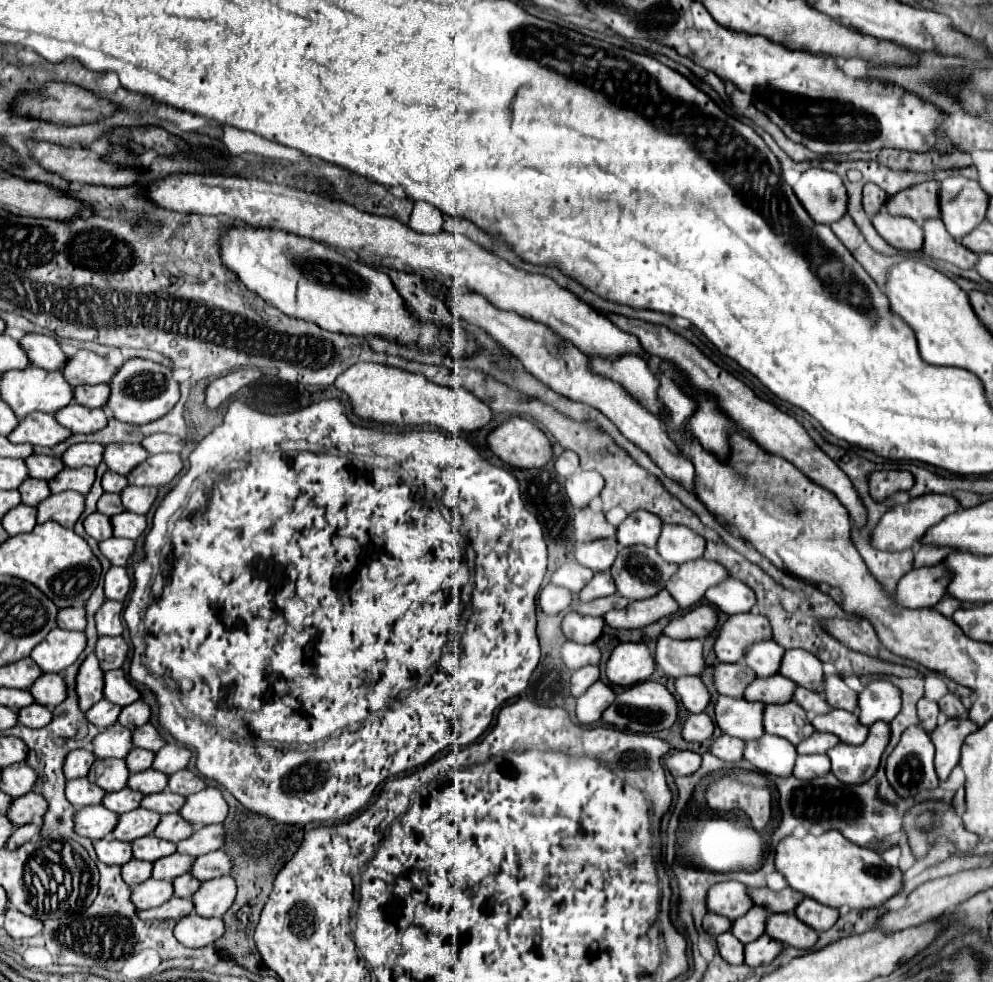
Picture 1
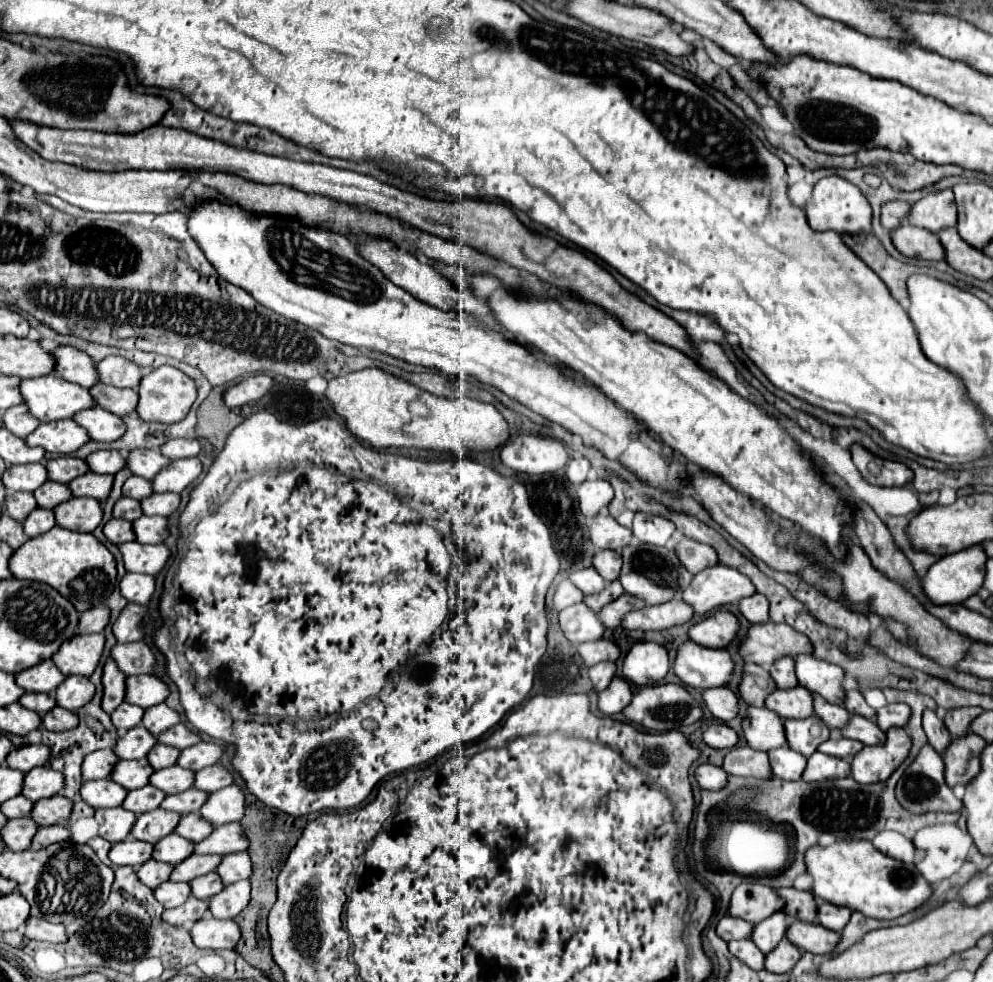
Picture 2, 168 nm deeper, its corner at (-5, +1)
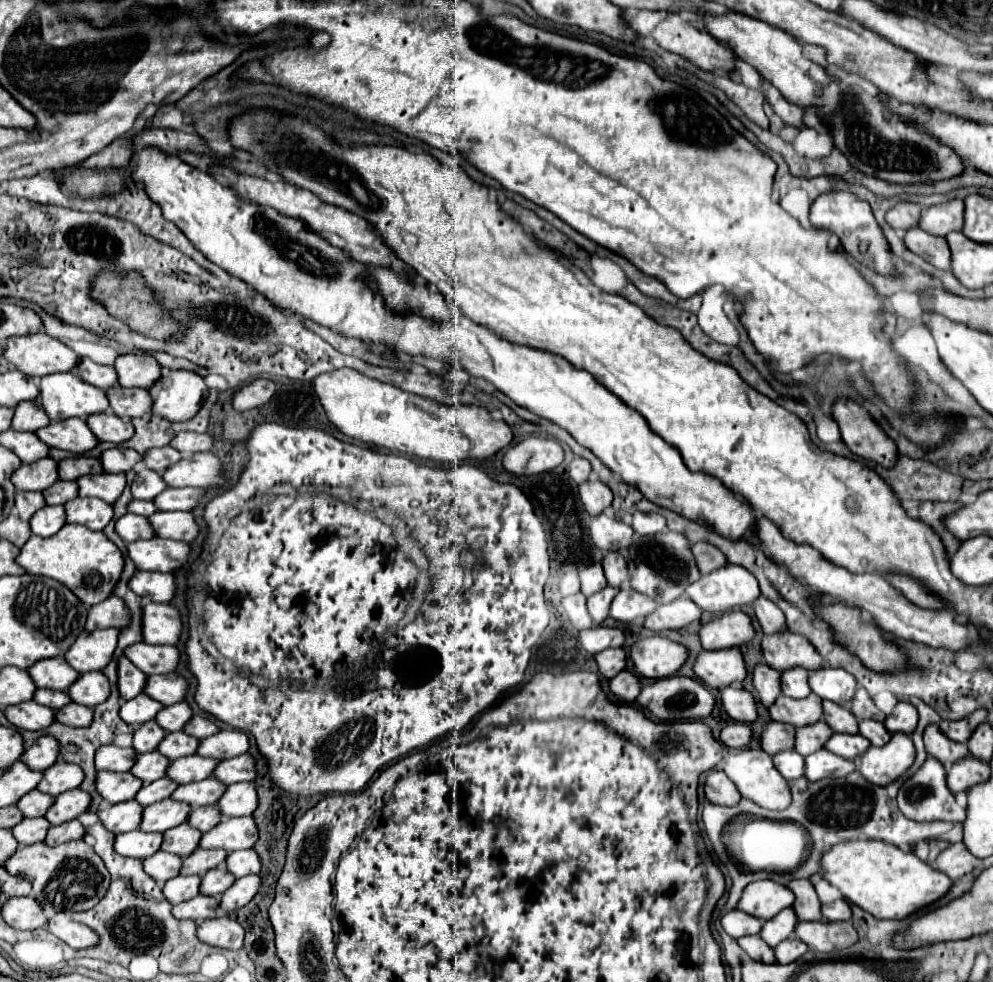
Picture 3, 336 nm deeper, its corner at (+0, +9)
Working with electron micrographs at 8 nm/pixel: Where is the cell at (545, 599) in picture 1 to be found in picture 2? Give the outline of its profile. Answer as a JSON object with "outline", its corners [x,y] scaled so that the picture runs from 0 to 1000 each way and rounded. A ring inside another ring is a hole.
{"outline":[[[567,590],[567,592],[563,594],[563,598],[559,600],[557,614],[559,614],[559,620],[565,622],[565,620],[569,620],[569,618],[573,618],[573,616],[579,616],[579,614],[587,612],[587,608],[589,608],[589,606],[587,606],[573,590]]]}

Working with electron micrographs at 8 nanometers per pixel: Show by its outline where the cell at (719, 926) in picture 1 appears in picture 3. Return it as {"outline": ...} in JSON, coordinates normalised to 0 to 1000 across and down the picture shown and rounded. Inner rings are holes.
{"outline":[[[743,926],[733,928],[733,930],[727,934],[725,940],[727,940],[727,946],[729,946],[735,954],[739,954],[739,956],[749,954],[749,952],[763,952],[763,948],[767,946],[767,940],[765,940],[763,936],[751,932],[751,930],[743,928]]]}

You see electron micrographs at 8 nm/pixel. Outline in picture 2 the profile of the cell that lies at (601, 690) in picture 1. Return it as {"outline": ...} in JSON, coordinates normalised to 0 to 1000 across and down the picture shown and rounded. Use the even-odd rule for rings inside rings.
{"outline":[[[619,689],[611,702],[603,706],[603,724],[607,728],[623,728],[627,720],[635,714],[637,706],[627,689]]]}

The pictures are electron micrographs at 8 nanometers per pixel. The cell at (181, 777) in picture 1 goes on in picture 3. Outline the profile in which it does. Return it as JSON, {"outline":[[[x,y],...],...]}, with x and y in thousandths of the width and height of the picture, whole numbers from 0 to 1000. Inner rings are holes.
{"outline":[[[240,769],[234,773],[226,773],[216,781],[213,789],[226,799],[240,797],[240,795],[254,795],[256,793],[256,773],[252,769]]]}

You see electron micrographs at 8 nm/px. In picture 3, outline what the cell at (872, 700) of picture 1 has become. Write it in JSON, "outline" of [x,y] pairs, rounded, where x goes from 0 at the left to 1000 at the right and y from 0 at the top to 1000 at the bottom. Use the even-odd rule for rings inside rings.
{"outline":[[[904,714],[904,718],[900,720],[900,724],[892,730],[890,738],[896,746],[900,744],[910,744],[910,746],[918,746],[920,740],[924,736],[924,724],[920,718],[916,718],[914,714]]]}

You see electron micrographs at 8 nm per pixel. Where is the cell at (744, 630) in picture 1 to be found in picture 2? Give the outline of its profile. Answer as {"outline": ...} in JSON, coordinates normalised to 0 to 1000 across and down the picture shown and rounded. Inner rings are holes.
{"outline":[[[774,632],[754,641],[752,651],[744,659],[744,665],[750,673],[776,679],[787,669],[817,667],[817,653],[799,638]]]}

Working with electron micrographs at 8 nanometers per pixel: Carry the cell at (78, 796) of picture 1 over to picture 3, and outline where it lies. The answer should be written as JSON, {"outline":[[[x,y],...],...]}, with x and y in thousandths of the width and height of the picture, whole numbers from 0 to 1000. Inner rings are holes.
{"outline":[[[99,785],[95,801],[105,816],[123,818],[123,816],[135,814],[135,810],[139,808],[139,801],[143,801],[143,795],[131,787]]]}

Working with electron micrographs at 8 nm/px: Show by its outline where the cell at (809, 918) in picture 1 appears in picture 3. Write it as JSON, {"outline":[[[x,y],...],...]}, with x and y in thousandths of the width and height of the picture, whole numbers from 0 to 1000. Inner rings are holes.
{"outline":[[[844,915],[844,918],[838,918],[834,922],[828,922],[828,934],[834,936],[834,938],[852,938],[856,936],[856,922],[852,915]]]}

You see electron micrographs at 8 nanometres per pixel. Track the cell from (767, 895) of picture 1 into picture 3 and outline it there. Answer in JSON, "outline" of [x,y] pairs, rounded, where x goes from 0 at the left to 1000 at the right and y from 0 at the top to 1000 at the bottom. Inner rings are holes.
{"outline":[[[800,895],[794,899],[794,905],[802,911],[798,926],[806,938],[824,938],[828,936],[826,918],[820,907],[820,901],[814,895]]]}

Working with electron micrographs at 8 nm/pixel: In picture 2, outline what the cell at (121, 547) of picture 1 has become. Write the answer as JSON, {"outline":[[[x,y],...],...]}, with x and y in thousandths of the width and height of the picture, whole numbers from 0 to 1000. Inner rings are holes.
{"outline":[[[138,551],[120,555],[126,571],[126,579],[132,584],[148,584],[148,586],[160,586],[166,577],[172,561],[168,555],[144,555]]]}

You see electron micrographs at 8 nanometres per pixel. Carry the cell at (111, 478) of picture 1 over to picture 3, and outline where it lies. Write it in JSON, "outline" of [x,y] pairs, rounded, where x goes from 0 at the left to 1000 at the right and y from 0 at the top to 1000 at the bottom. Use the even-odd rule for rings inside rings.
{"outline":[[[143,478],[137,482],[133,494],[133,506],[135,508],[147,508],[153,510],[159,502],[163,502],[167,498],[167,492],[163,490],[163,486],[151,478]]]}

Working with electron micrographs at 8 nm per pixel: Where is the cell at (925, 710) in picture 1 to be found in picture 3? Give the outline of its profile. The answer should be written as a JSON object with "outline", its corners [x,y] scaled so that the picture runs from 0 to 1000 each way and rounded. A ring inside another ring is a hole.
{"outline":[[[935,738],[931,742],[931,759],[935,769],[943,771],[947,777],[951,777],[953,781],[957,781],[957,777],[961,777],[961,773],[969,773],[969,769],[975,767],[975,761],[971,757],[961,757],[957,755],[947,742],[945,738]]]}

